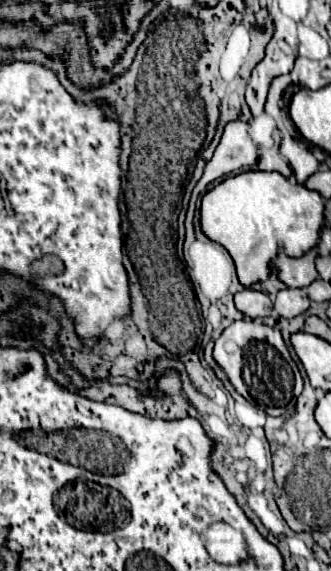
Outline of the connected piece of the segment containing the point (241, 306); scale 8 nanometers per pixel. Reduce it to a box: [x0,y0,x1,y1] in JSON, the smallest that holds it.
[235,288,273,318]

